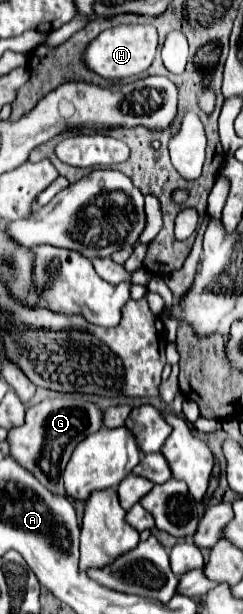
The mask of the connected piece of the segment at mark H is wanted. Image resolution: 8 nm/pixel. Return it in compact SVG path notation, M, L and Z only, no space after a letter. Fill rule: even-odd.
M115 26L111 30L101 32L87 48L85 62L91 70L101 74L103 78L125 78L133 82L133 74L145 72L155 56L157 48L157 30L153 26Z

